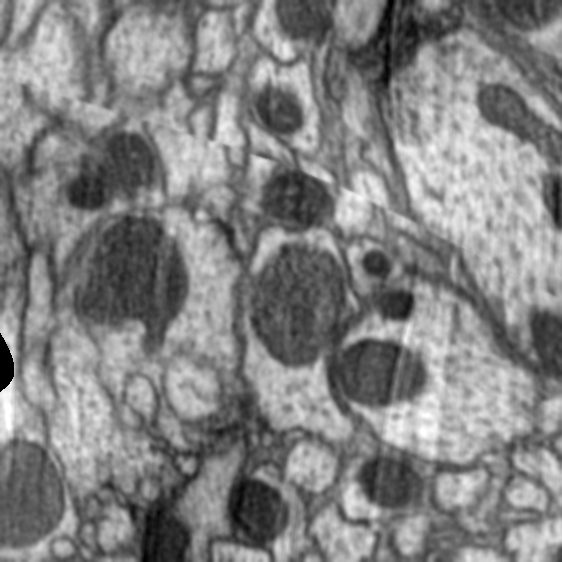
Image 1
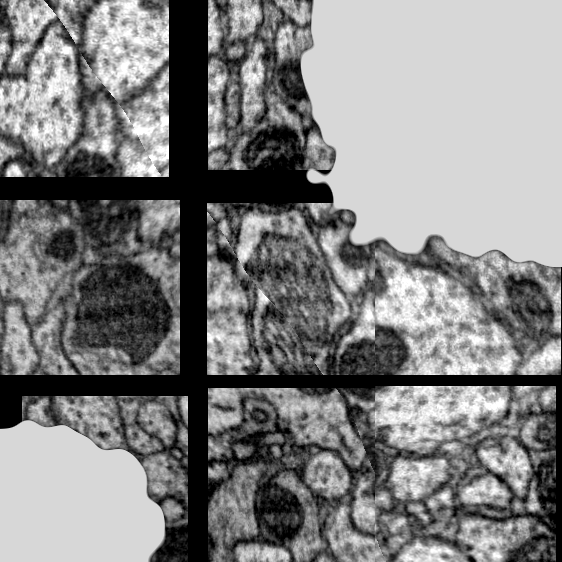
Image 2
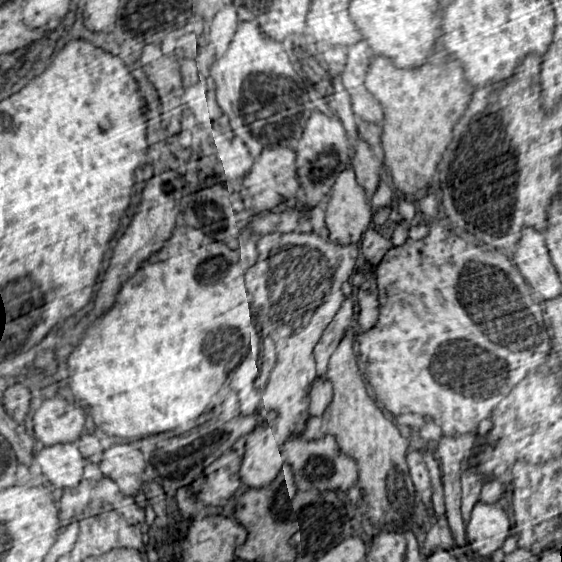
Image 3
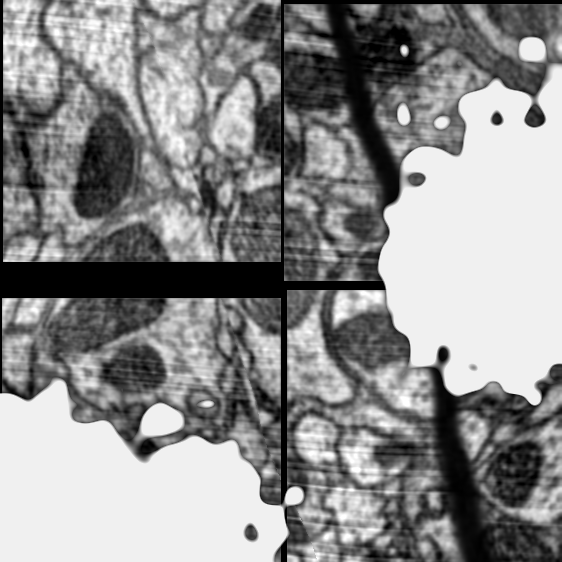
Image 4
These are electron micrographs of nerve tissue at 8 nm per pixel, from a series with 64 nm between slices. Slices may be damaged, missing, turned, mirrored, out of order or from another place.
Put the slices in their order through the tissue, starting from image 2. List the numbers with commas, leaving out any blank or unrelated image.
2, 1, 4, 3

